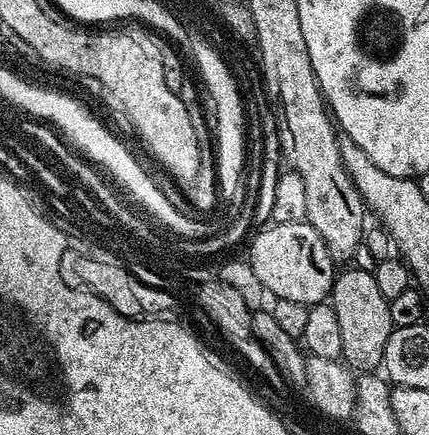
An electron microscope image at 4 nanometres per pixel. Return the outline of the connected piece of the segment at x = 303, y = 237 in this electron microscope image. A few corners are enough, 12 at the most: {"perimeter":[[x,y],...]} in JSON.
{"perimeter":[[312,225],[255,231],[248,261],[271,297],[334,291],[336,261]]}

